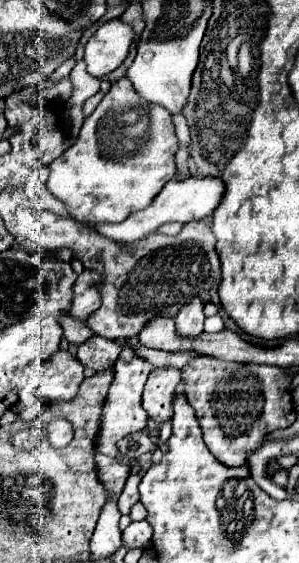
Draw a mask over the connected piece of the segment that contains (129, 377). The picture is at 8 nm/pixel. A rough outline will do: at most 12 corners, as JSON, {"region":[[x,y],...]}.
{"region":[[124,346],[100,418],[98,452],[144,430],[142,388],[152,364]]}

